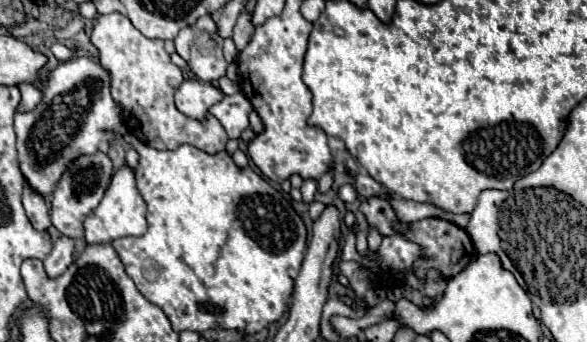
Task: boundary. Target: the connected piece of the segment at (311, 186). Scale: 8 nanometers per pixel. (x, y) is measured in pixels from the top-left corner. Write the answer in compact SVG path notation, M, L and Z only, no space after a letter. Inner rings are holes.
M305 180L303 186L301 186L301 196L303 196L303 202L309 204L313 202L313 196L317 192L317 180Z

